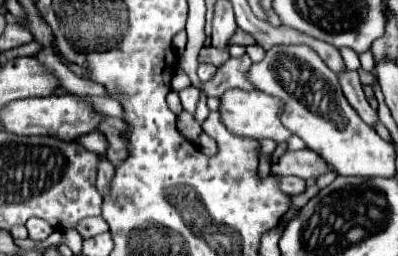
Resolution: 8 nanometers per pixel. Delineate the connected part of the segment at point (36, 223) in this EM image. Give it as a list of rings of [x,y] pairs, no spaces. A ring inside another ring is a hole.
[[[29,218],[25,226],[29,230],[29,238],[31,240],[45,240],[53,232],[53,228],[41,218]]]

